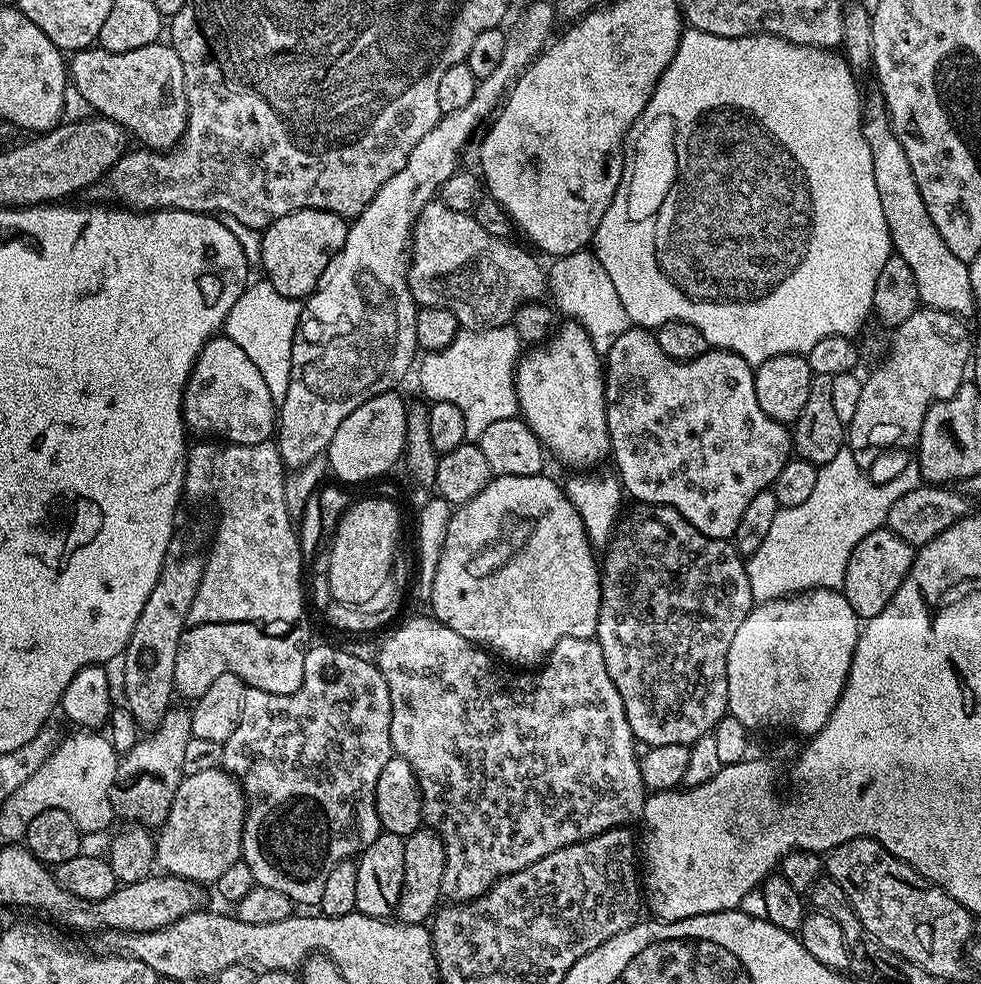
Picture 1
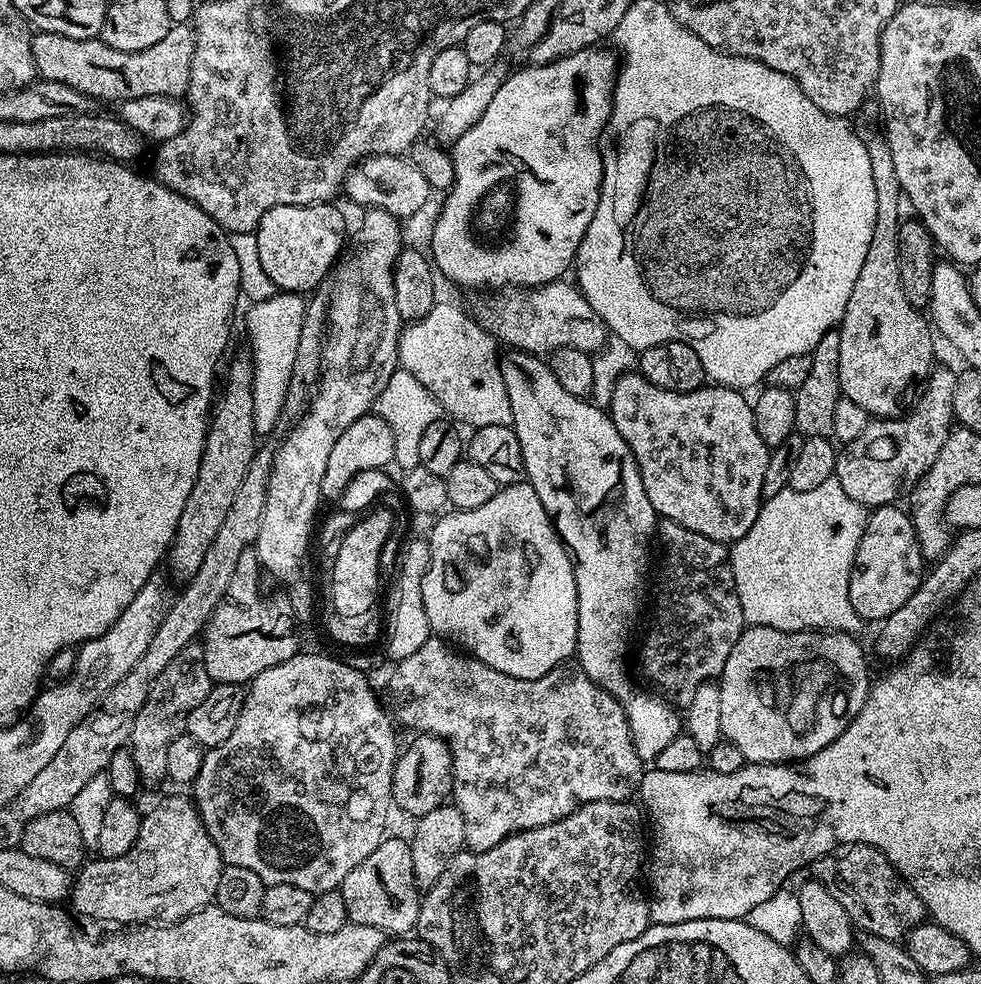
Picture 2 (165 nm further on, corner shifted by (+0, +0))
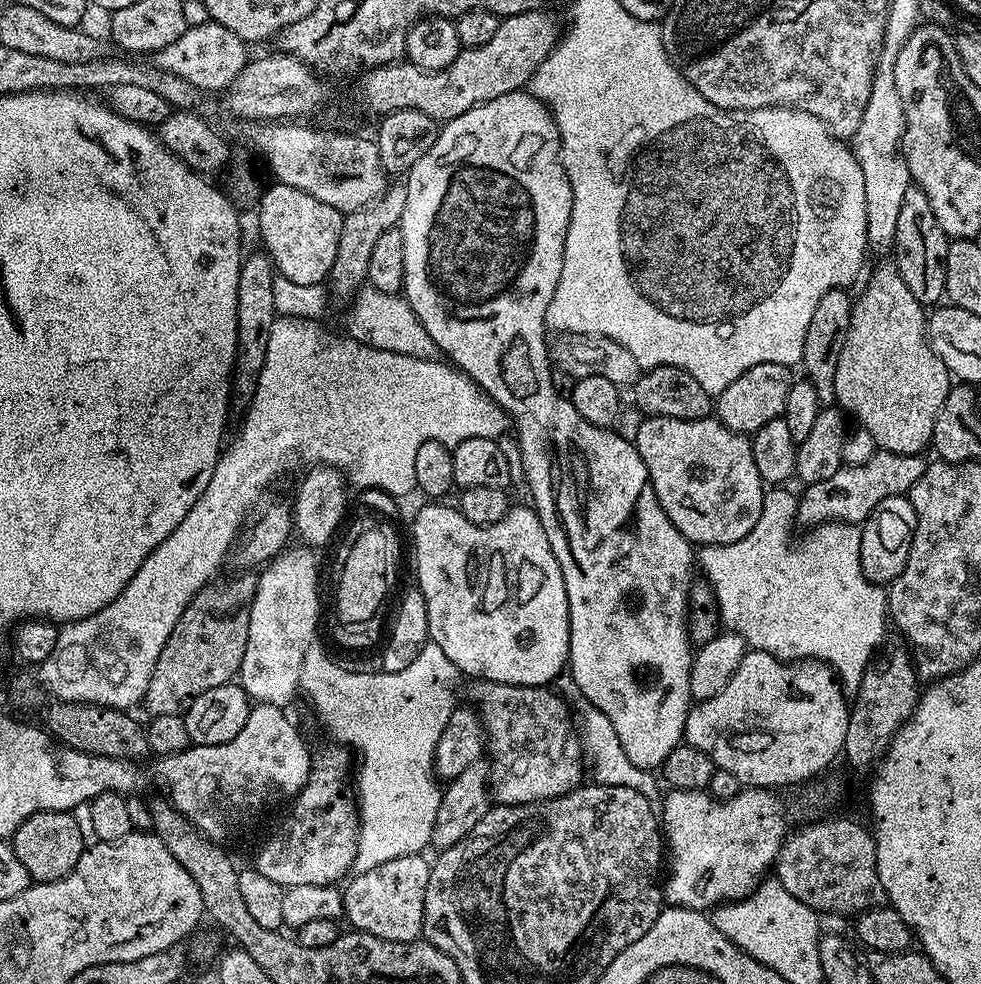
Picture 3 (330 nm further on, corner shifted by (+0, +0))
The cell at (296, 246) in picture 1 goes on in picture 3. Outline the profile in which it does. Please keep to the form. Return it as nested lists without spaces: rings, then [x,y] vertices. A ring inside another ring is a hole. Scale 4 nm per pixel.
[[[273,183],[273,188],[264,192],[260,200],[260,240],[263,251],[268,253],[277,273],[286,279],[303,286],[324,284],[332,275],[334,254],[338,254],[338,238],[342,238],[342,222],[344,216],[334,206],[326,206],[326,202],[318,202],[318,198],[310,198],[310,194],[302,194],[302,190],[294,190],[294,186]]]

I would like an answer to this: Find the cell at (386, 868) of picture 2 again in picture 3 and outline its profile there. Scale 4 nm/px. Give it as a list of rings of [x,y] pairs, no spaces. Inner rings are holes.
[[[423,855],[390,858],[374,870],[357,872],[343,889],[344,916],[357,932],[369,932],[390,942],[420,940],[424,931],[426,882],[430,882],[430,864]]]

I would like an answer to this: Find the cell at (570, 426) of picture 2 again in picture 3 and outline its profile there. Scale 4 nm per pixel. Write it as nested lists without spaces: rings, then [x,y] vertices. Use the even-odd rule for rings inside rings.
[[[528,90],[502,94],[502,98],[490,98],[490,102],[474,106],[466,110],[466,114],[458,114],[458,118],[447,121],[437,131],[434,146],[430,146],[430,150],[423,152],[412,163],[412,167],[407,169],[407,176],[406,210],[402,210],[398,225],[404,255],[402,295],[414,310],[418,322],[426,326],[426,334],[430,334],[433,345],[439,351],[441,348],[445,352],[443,355],[455,367],[466,373],[499,408],[508,413],[514,432],[516,428],[515,443],[520,445],[522,454],[523,483],[528,484],[532,491],[531,507],[535,508],[542,522],[542,530],[546,530],[546,538],[550,542],[550,550],[554,550],[554,558],[558,558],[558,566],[562,566],[570,622],[567,667],[570,672],[572,668],[572,680],[580,691],[579,695],[598,710],[602,710],[606,718],[610,718],[610,726],[614,726],[614,734],[618,734],[618,742],[622,742],[626,758],[630,758],[630,762],[634,762],[634,766],[639,768],[659,769],[670,750],[674,750],[684,740],[686,718],[693,703],[690,670],[694,645],[688,639],[688,593],[694,583],[694,545],[676,529],[670,518],[666,518],[666,510],[662,510],[654,494],[654,486],[648,482],[646,462],[642,462],[635,443],[620,437],[612,428],[599,428],[586,422],[586,418],[582,418],[582,414],[574,410],[571,399],[567,395],[560,396],[552,381],[554,364],[550,359],[550,340],[544,337],[544,332],[548,328],[548,307],[554,298],[554,290],[558,290],[558,278],[562,274],[566,230],[570,226],[572,213],[572,187],[568,175],[564,173],[564,163],[560,161],[560,131],[556,120],[552,111]]]

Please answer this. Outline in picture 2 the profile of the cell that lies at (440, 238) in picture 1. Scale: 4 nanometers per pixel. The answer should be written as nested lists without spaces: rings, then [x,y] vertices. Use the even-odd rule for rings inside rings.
[[[561,278],[539,286],[508,286],[503,290],[493,291],[488,294],[492,296],[477,302],[474,319],[501,345],[508,344],[504,346],[512,350],[531,352],[533,356],[544,358],[557,352],[559,348],[573,348],[589,354],[599,353],[609,339],[609,330],[599,314],[590,306],[590,302],[586,302],[586,298],[575,283],[568,281],[567,284],[566,281],[567,279]]]

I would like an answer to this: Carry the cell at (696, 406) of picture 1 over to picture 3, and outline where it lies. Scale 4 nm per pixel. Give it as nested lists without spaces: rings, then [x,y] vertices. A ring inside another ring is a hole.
[[[650,416],[642,420],[635,445],[642,462],[646,462],[648,482],[654,486],[662,510],[666,510],[666,518],[692,545],[738,542],[738,538],[746,538],[760,524],[766,485],[758,474],[758,466],[754,466],[752,442],[747,435],[730,430],[715,418],[679,420]]]

